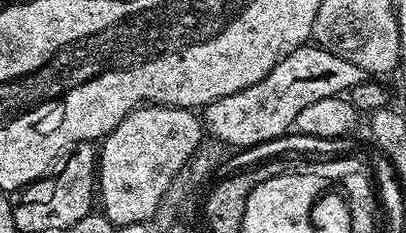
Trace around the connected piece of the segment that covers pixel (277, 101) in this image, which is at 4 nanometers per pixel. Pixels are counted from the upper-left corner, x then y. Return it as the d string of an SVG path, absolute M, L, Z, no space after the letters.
M303 46L289 52L280 63L272 66L272 70L267 76L260 78L260 82L256 82L236 94L216 98L212 103L206 105L204 109L205 131L209 135L211 132L215 136L211 136L215 141L221 142L223 145L225 145L224 143L231 144L232 147L230 148L234 150L254 147L258 143L278 139L289 133L295 127L300 110L307 109L309 105L320 101L320 99L332 98L333 96L341 97L343 94L349 93L352 86L356 86L362 80L367 79L368 74L360 66L340 58L329 48L310 47Z

